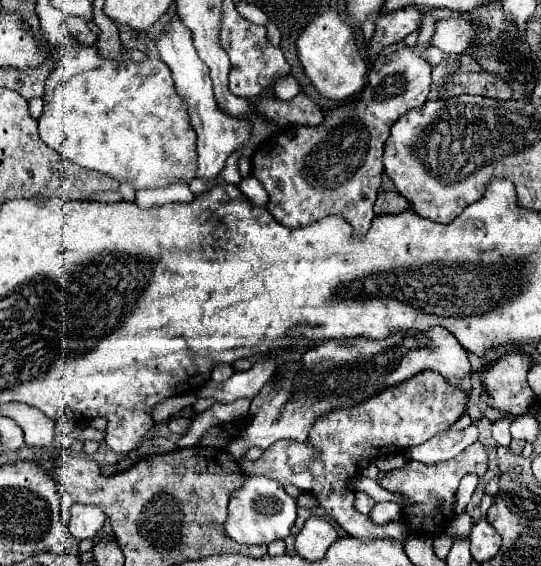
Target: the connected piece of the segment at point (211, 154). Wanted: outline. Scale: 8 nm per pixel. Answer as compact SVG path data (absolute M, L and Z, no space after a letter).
M177 17L171 19L169 27L157 37L155 45L161 53L161 59L169 65L169 69L173 73L175 91L183 97L183 103L187 105L187 115L191 119L191 127L197 133L197 155L199 155L197 177L213 181L221 173L221 169L225 167L227 157L231 153L239 151L251 139L253 125L249 119L237 119L237 117L231 117L231 115L219 111L217 101L213 97L213 89L211 89L209 69L199 59L199 55L193 47L191 31Z

